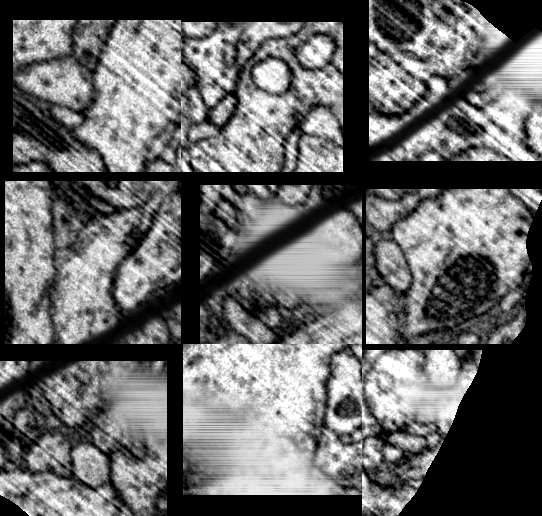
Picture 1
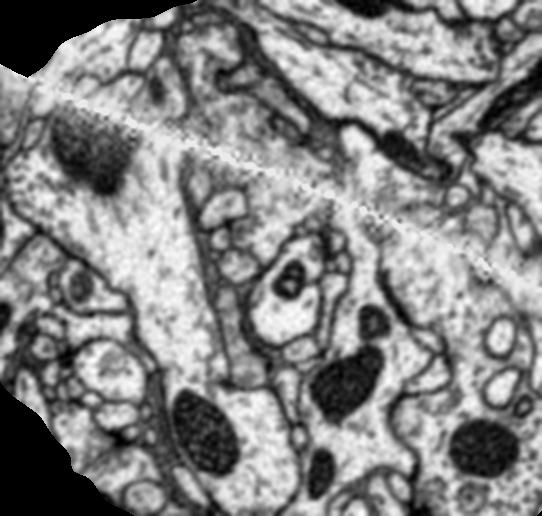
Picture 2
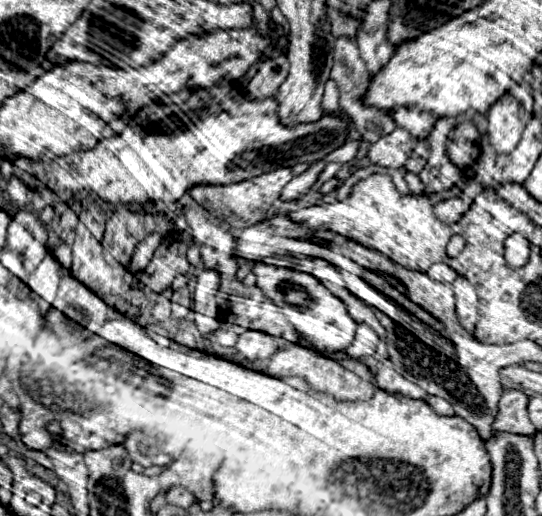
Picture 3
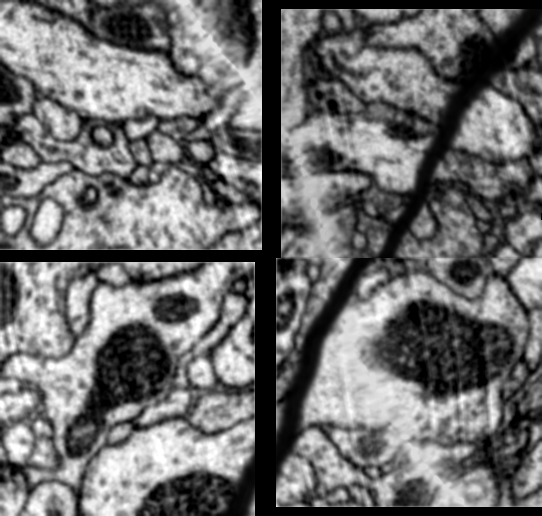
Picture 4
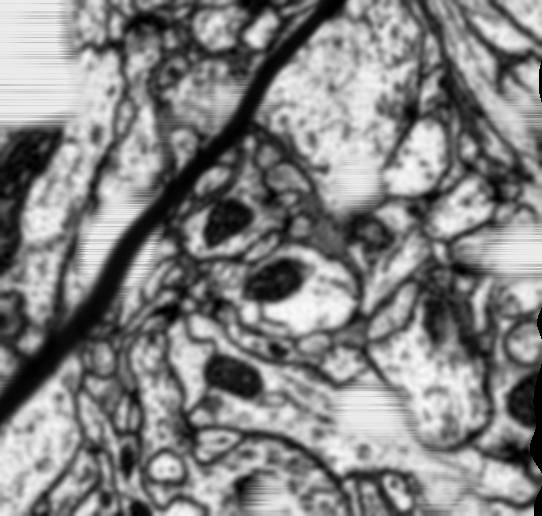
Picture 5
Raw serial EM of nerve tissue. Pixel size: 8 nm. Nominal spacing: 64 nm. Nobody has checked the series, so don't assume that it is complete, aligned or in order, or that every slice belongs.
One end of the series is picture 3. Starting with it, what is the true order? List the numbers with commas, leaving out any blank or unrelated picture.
3, 4, 2, 1, 5

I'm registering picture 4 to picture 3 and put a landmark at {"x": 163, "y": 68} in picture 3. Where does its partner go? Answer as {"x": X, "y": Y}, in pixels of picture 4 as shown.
{"x": 432, "y": 88}

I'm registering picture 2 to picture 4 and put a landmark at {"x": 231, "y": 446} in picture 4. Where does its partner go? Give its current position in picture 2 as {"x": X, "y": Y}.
{"x": 217, "y": 374}

